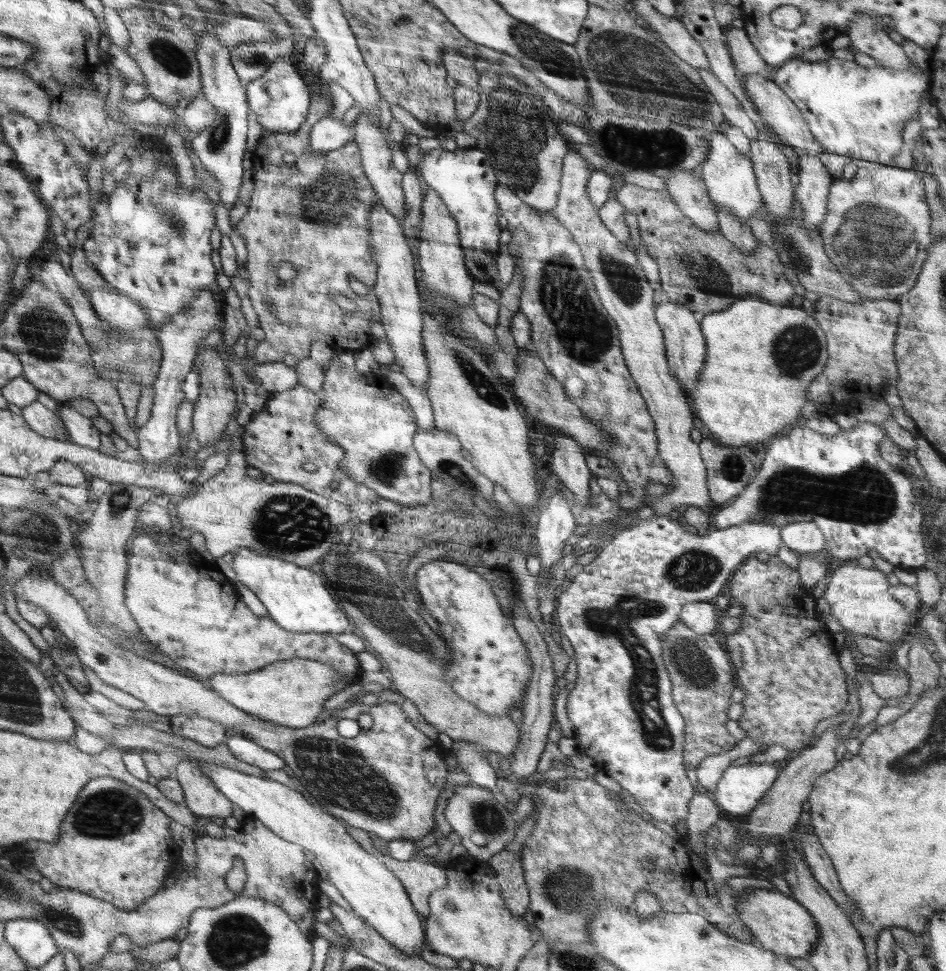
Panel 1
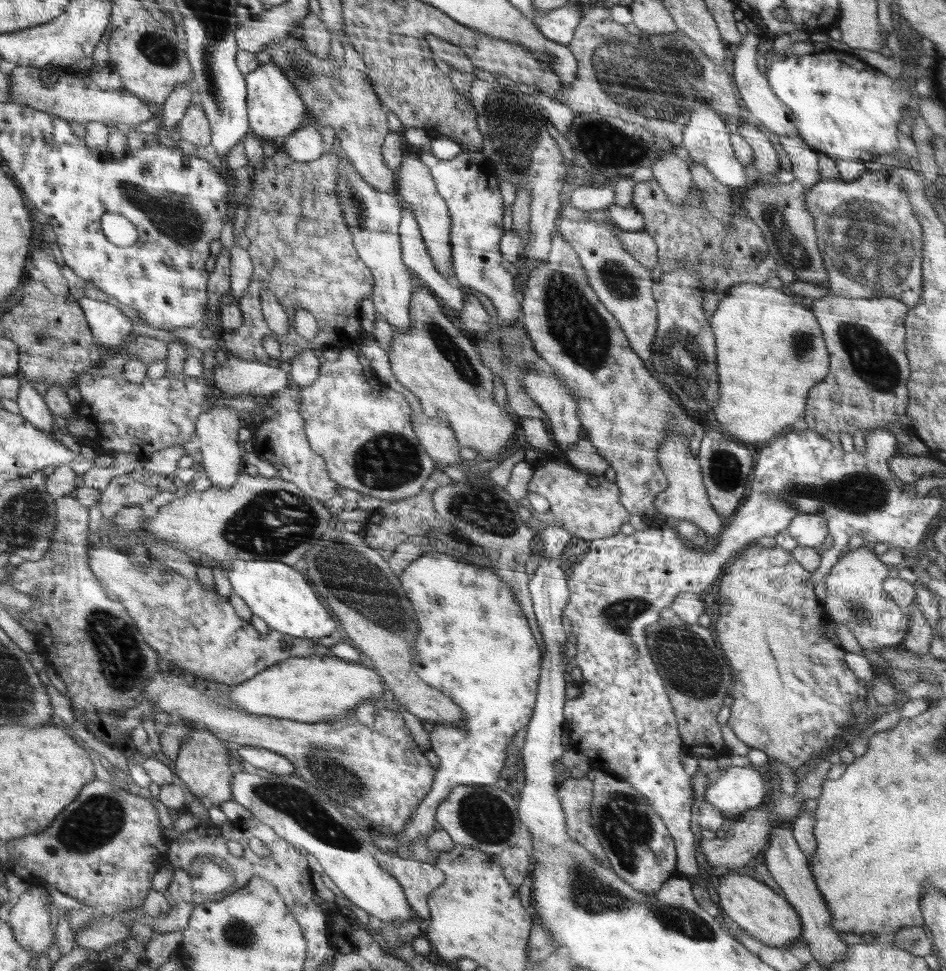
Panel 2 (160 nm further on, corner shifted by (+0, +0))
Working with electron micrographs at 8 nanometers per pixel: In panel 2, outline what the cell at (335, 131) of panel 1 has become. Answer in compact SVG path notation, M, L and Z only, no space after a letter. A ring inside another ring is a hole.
M309 123L303 130L292 133L276 142L276 147L284 149L284 153L295 162L317 161L326 155L325 145L320 130L323 128Z

